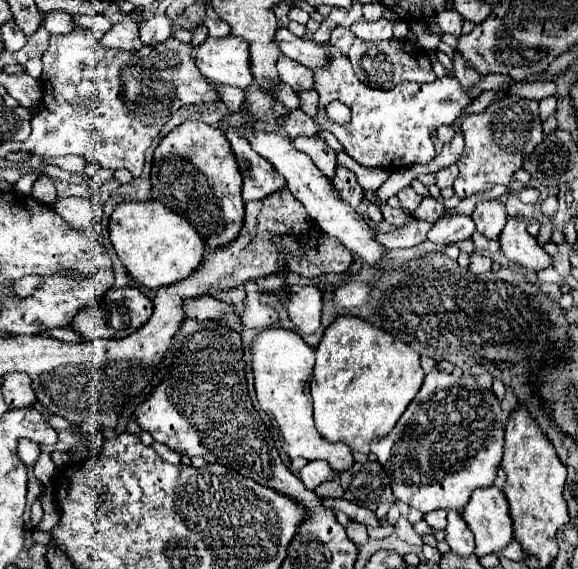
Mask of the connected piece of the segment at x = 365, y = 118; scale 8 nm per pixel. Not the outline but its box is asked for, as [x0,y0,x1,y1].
[312,43,512,171]

